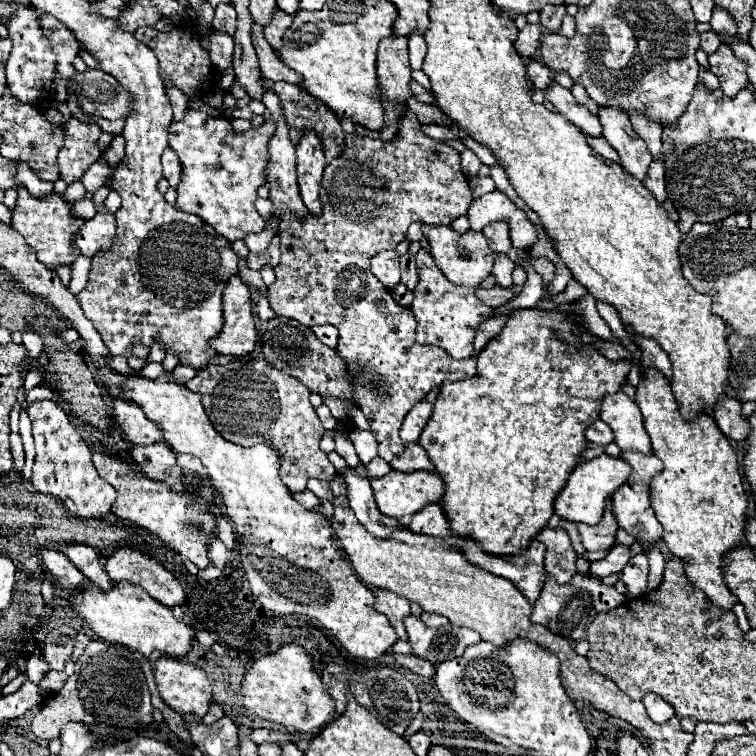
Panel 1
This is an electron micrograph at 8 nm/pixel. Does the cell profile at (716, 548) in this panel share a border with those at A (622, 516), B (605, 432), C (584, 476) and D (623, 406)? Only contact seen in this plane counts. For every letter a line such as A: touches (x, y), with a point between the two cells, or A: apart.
A: touches (649, 493)
B: apart
C: apart
D: touches (643, 425)

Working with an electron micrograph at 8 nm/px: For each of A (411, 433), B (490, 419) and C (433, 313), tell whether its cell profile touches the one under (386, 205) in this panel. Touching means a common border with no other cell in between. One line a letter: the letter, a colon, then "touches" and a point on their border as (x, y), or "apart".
A: touches (404, 418)
B: touches (464, 378)
C: touches (432, 344)

